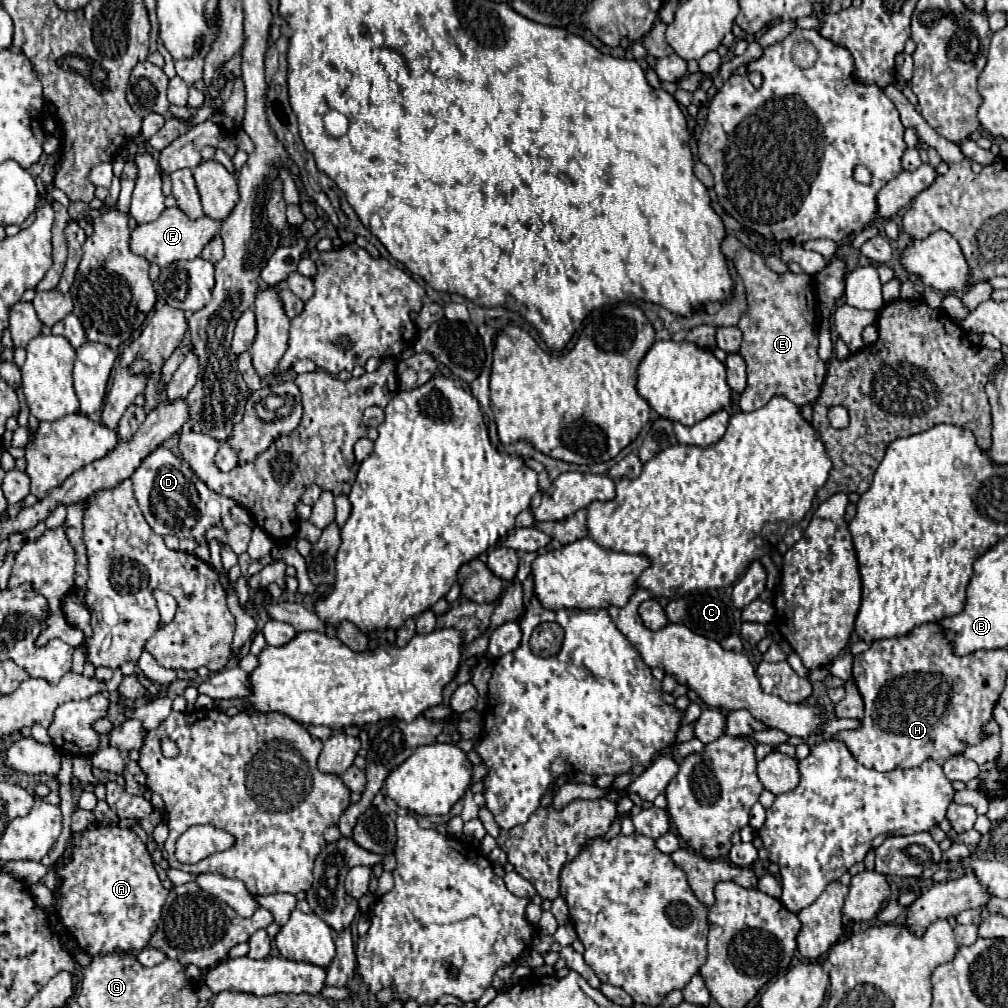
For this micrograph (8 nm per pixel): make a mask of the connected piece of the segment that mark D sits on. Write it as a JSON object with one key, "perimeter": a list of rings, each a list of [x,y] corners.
{"perimeter":[[[159,446],[141,462],[141,466],[131,476],[131,482],[135,486],[135,498],[147,524],[159,536],[183,536],[183,530],[187,530],[187,536],[191,536],[189,526],[197,526],[199,540],[203,542],[205,530],[221,522],[221,496],[209,490],[207,484],[187,466],[185,460],[179,460],[165,446]]]}

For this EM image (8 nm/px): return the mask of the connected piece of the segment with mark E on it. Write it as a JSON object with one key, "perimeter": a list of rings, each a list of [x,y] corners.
{"perimeter":[[[733,236],[723,240],[721,250],[735,264],[747,294],[747,310],[739,320],[739,328],[743,332],[739,352],[747,362],[747,388],[741,394],[741,410],[759,410],[775,394],[783,394],[797,406],[815,402],[825,380],[827,366],[817,354],[819,318],[813,276],[793,272],[777,274],[765,264],[761,254],[751,252]]]}

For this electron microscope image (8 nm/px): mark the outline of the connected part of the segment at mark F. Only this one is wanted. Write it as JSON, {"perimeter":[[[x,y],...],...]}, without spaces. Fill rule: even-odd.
{"perimeter":[[[165,208],[163,214],[147,224],[137,224],[131,230],[131,252],[135,256],[141,256],[145,260],[149,260],[151,264],[157,264],[159,268],[169,266],[171,262],[177,260],[193,260],[201,254],[203,246],[219,232],[221,222],[211,220],[207,216],[199,218],[199,220],[189,220],[179,208]]]}

